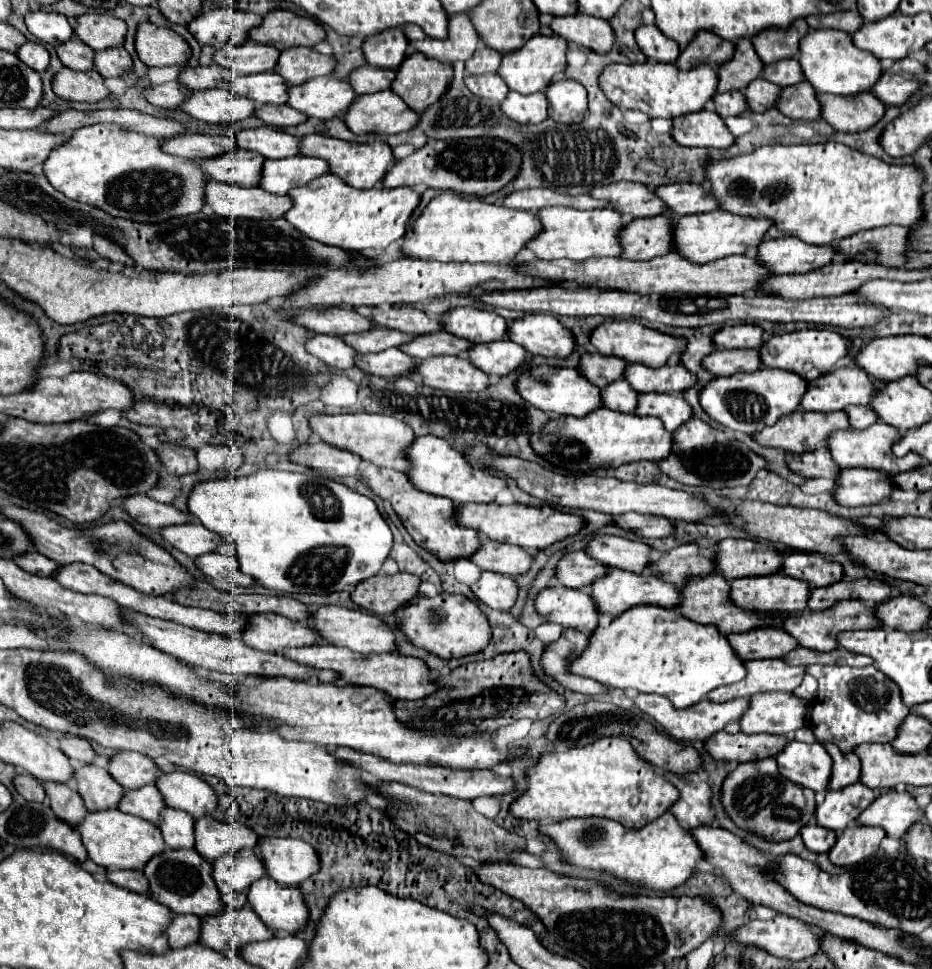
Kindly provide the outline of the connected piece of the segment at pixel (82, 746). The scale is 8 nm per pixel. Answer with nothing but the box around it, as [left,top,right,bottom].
[58,737,94,765]

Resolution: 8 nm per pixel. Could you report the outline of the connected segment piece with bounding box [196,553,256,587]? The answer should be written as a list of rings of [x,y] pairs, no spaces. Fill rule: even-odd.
[[[208,553],[204,557],[198,557],[196,565],[204,571],[204,575],[208,575],[212,579],[222,579],[222,581],[228,581],[228,583],[244,585],[244,587],[256,583],[250,575],[244,575],[240,571],[236,557],[228,557],[228,555],[222,555],[222,553]]]

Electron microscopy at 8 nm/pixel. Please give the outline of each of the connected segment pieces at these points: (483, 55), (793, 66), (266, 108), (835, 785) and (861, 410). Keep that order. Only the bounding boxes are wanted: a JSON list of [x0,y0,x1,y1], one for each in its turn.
[[466,47,500,75],[762,59,802,85],[256,105,308,127],[824,741,862,789],[844,405,876,429]]

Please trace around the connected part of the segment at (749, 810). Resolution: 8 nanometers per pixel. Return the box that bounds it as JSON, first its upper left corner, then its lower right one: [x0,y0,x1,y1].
[722,757,816,841]

